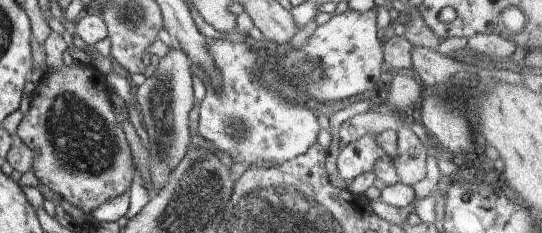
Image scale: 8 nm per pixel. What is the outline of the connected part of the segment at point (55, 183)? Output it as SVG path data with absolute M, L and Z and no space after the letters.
M74 61L70 65L49 70L37 83L30 109L18 125L16 134L34 153L32 171L37 179L61 195L71 205L92 216L102 203L127 193L137 170L122 123L114 112L106 76L91 63Z

